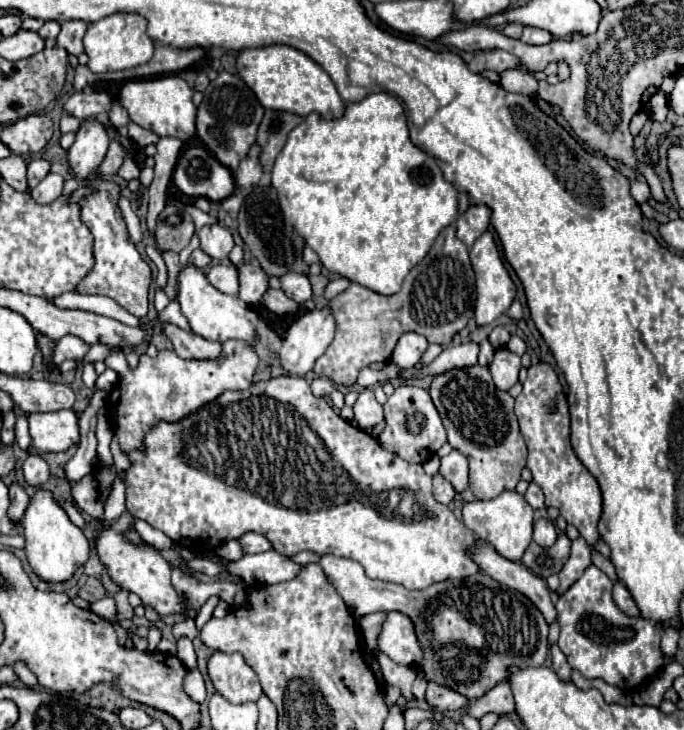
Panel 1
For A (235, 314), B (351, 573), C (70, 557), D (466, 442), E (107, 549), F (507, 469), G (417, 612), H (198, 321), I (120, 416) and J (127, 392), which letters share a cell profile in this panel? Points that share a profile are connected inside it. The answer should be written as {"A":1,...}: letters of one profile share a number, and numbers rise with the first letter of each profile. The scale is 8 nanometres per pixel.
{"A":1,"B":2,"C":3,"D":4,"E":5,"F":4,"G":2,"H":1,"I":6,"J":6}

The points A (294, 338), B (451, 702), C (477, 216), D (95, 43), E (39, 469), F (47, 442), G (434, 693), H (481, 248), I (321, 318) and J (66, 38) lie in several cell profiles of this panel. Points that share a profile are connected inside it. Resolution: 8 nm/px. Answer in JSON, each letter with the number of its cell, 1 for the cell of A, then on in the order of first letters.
{"A":1,"B":2,"C":3,"D":4,"E":5,"F":6,"G":2,"H":7,"I":1,"J":8}

